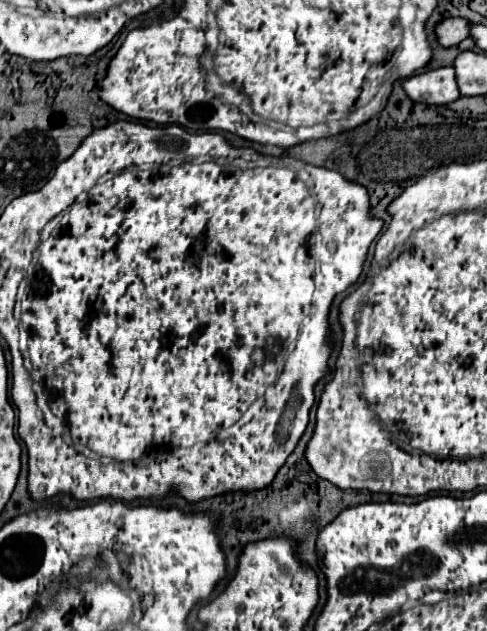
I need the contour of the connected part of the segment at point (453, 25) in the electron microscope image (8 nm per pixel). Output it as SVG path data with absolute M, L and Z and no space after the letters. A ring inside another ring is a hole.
M446 18L438 24L436 36L444 48L458 46L464 38L470 36L470 22L466 18Z

